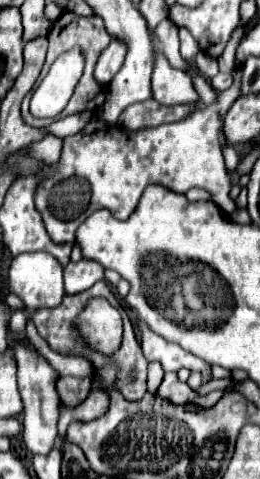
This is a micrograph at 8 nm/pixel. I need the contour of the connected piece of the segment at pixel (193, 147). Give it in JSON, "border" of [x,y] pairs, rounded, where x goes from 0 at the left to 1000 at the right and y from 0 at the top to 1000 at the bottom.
{"border":[[[900,146],[900,175],[838,196],[831,217],[792,221],[762,213],[762,225],[692,255],[531,276],[438,263],[431,280],[423,263],[385,251],[354,251],[300,280],[246,288],[238,330],[215,347],[185,347],[185,355],[154,359],[169,380],[138,405],[138,434],[162,447],[200,505],[292,509],[300,472],[392,434],[423,438],[446,455],[485,459],[515,443],[554,392],[585,380],[669,401],[777,392],[808,401],[823,426],[877,451],[908,443],[915,430],[885,409],[892,376],[862,342],[838,267],[846,238],[869,238],[892,213],[923,200],[923,159],[931,150]]]}

